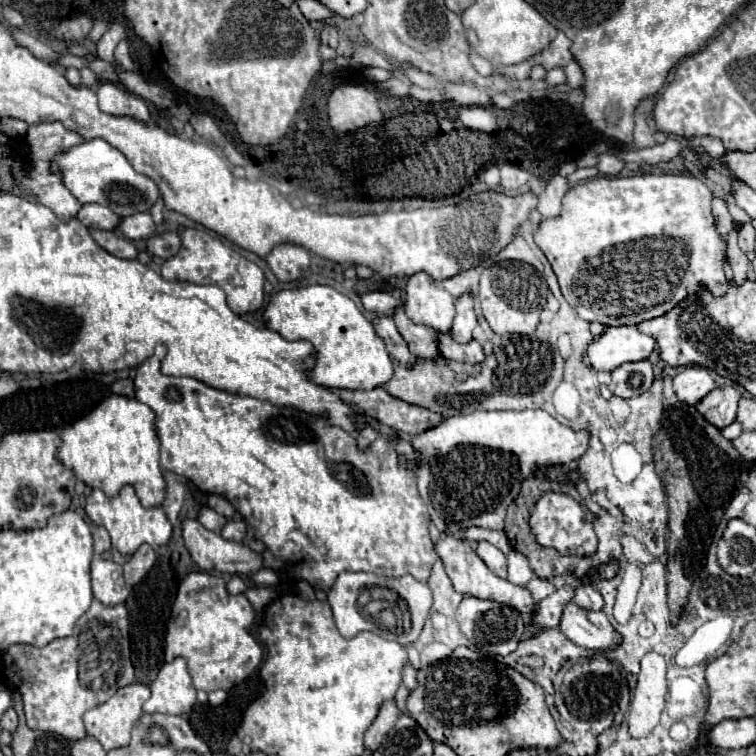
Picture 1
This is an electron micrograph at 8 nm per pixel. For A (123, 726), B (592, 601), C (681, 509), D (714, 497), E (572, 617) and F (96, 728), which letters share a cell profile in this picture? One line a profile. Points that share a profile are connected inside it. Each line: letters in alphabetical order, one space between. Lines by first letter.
A F
B
C D
E

